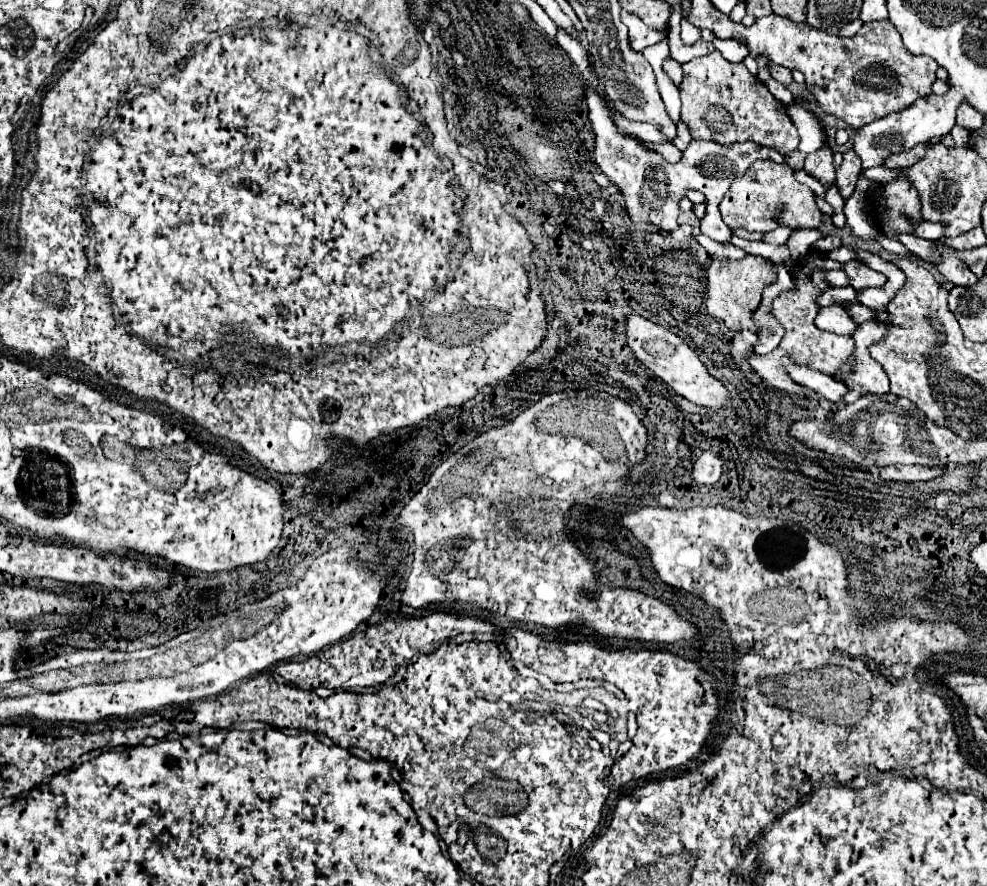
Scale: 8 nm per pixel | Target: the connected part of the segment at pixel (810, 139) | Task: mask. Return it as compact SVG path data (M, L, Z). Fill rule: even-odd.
M792 103L792 107L788 109L788 117L792 119L792 123L798 129L798 135L800 135L798 149L802 153L812 153L824 143L824 139L826 139L824 129L818 125L818 121L812 117L812 113L808 109Z

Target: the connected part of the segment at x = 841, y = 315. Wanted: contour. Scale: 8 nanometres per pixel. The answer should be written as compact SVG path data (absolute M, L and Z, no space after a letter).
M822 307L820 317L816 317L816 325L820 329L840 333L840 335L852 335L858 329L858 323L850 319L844 307Z

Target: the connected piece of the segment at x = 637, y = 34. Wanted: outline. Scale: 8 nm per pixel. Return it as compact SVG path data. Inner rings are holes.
M622 9L622 21L626 23L626 27L630 29L630 37L632 37L632 47L636 51L644 51L648 45L658 43L660 39L664 39L668 35L668 31L652 31L648 29L636 15L628 13Z

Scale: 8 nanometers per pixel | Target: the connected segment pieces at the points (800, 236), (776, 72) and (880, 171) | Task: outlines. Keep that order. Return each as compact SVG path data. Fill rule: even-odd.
M800 229L800 231L794 231L790 235L790 239L788 239L788 249L792 253L792 259L798 261L798 259L806 257L808 247L812 243L816 243L820 237L824 237L824 233L818 231L818 229Z
M772 63L770 73L772 73L772 77L774 77L778 83L782 83L782 85L790 85L790 83L792 83L792 71L786 69L786 67L780 67L780 65L774 65L774 63Z
M872 167L872 169L864 169L862 177L870 179L870 181L876 181L876 183L884 183L888 179L896 179L898 173L894 173L890 169L884 169L884 167Z

